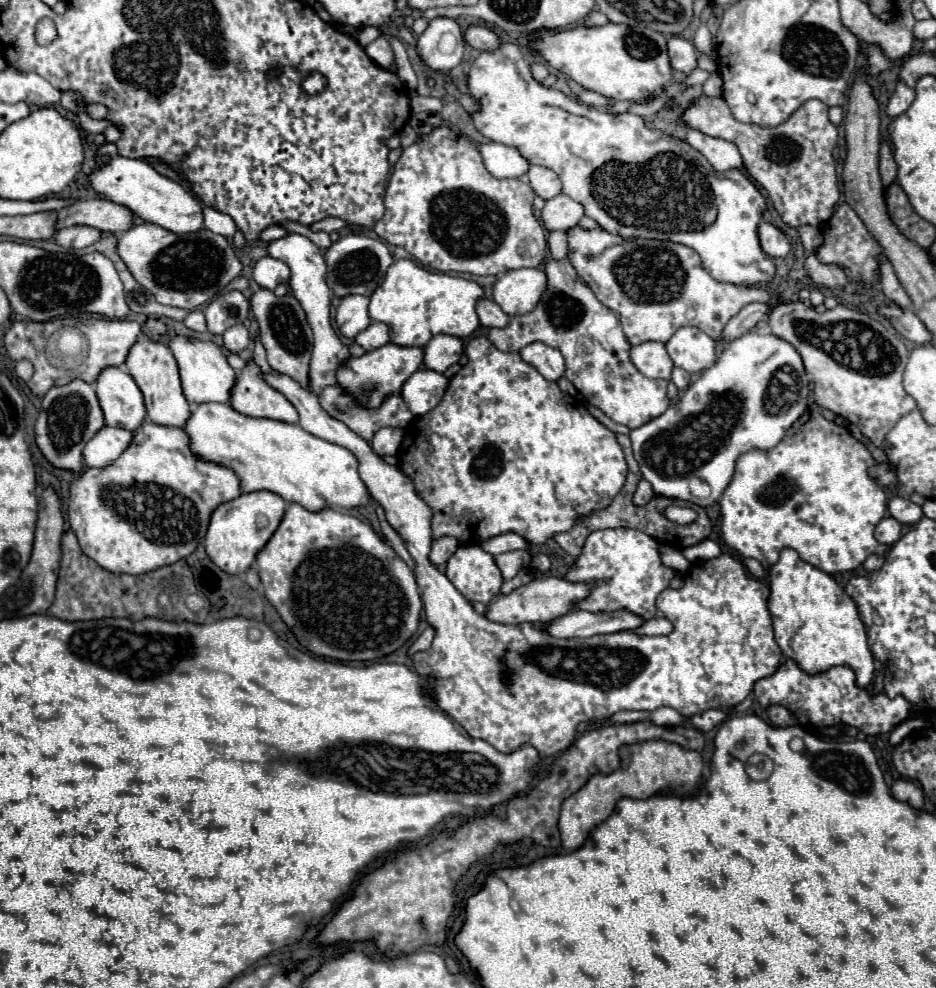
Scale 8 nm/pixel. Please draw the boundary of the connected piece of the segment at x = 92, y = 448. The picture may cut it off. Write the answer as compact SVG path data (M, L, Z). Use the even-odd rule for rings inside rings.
M102 426L84 446L84 464L96 468L110 464L112 460L116 460L116 456L120 456L120 452L124 452L124 448L128 448L130 440L132 432L116 426Z

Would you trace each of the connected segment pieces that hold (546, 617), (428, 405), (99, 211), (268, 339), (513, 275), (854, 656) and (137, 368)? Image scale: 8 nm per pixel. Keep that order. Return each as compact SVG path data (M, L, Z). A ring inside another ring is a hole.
M534 578L532 582L528 582L526 586L516 588L510 594L498 594L496 600L492 600L486 608L486 618L492 622L500 622L500 624L546 624L558 616L564 616L572 610L572 606L582 600L584 596L588 596L590 592L590 584L572 584L564 578Z
M420 368L404 382L402 398L414 416L422 416L442 400L446 386L448 378L444 374Z
M88 198L76 200L72 206L62 208L58 212L56 228L66 228L74 224L94 226L102 232L126 232L134 224L134 214L130 208L120 206L108 198Z
M260 288L250 296L250 308L260 326L260 342L266 348L268 364L280 372L296 380L302 388L308 386L308 362L312 354L312 330L308 326L306 314L300 302L288 292L286 296L276 296L272 290Z
M518 268L502 274L494 284L494 302L508 314L528 314L540 302L548 278L542 268Z
M790 548L780 552L780 560L770 566L768 610L774 620L776 644L782 654L796 660L802 670L816 674L846 664L854 670L856 682L862 688L872 682L874 656L868 648L866 628L854 600L830 574L800 560Z
M140 338L130 348L124 366L126 366L126 370L130 372L130 376L134 378L134 382L138 384L138 388L144 394L144 404L146 404L148 418L156 424L162 424L162 426L182 428L186 424L188 416L190 416L190 406L188 406L184 394L182 394L178 366L176 366L176 360L174 360L170 348L164 346L162 342Z

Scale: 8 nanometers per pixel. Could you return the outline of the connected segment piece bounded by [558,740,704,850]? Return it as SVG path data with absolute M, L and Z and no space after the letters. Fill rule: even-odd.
M648 740L637 744L623 745L619 750L620 768L610 774L592 774L588 782L562 802L558 828L562 834L562 846L576 850L588 838L590 830L604 822L616 802L624 796L648 798L652 794L694 794L702 780L702 756L696 750L688 750L680 744L666 740Z

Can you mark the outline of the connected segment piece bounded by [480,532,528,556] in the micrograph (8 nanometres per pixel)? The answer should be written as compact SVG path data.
M508 532L508 534L500 534L500 536L494 536L492 540L484 540L484 544L480 544L486 552L490 554L502 554L502 552L510 552L510 550L526 550L528 548L528 542L514 534L514 532Z

